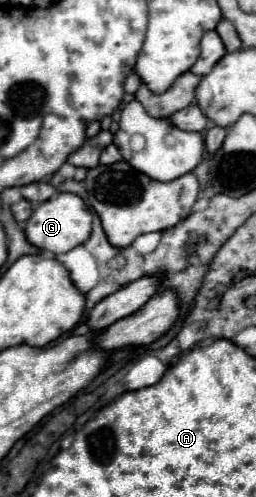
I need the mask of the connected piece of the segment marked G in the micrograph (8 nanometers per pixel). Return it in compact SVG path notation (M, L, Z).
M57 193L49 201L41 203L33 211L29 221L25 223L27 241L31 245L45 249L45 251L51 251L55 255L67 253L67 251L75 249L77 245L85 243L89 239L89 233L91 233L91 211L83 203L83 199L73 193Z

